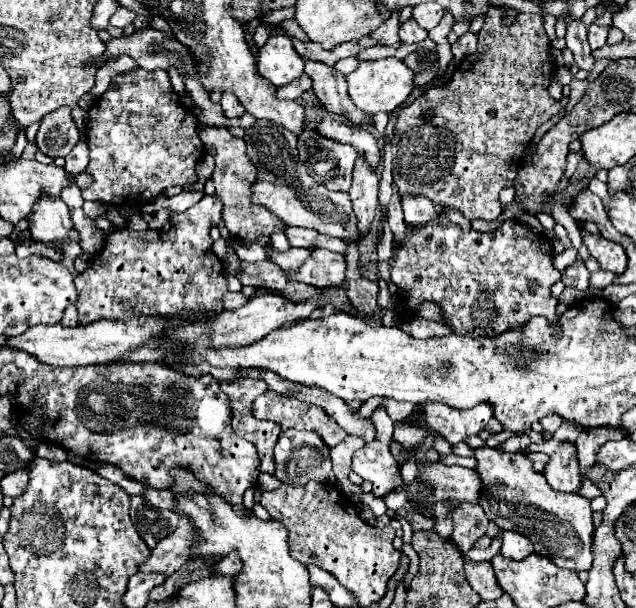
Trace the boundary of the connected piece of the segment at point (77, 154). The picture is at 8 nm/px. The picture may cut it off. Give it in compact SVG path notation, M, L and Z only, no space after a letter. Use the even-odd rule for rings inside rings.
M79 140L79 144L71 150L71 154L65 158L65 170L69 174L79 174L81 170L87 168L87 162L89 162L89 148L87 148L87 142L85 140Z

